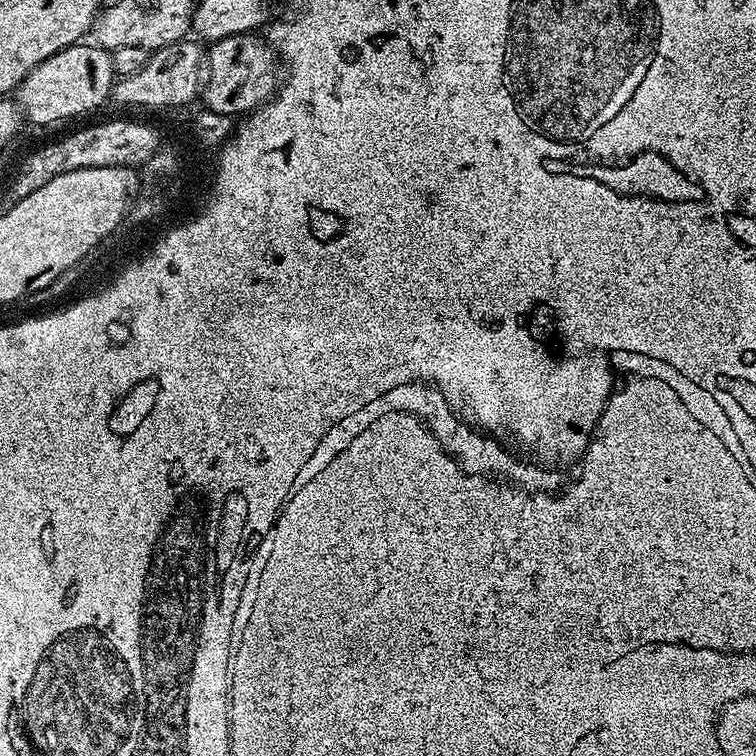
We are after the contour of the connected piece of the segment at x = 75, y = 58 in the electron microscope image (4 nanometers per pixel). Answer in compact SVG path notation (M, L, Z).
M87 42L71 44L58 54L46 58L20 83L14 100L21 113L36 124L56 124L83 112L92 112L111 97L114 83L112 57L103 48L93 48Z

